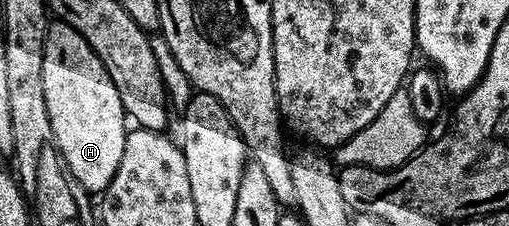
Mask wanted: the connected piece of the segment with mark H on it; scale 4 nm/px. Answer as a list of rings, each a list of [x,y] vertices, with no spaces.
[[[54,20],[46,29],[41,82],[47,115],[51,115],[51,131],[55,131],[69,177],[79,179],[90,195],[104,193],[119,167],[119,159],[123,159],[127,114],[111,75],[107,75],[99,55],[91,51],[91,43],[75,27]]]

